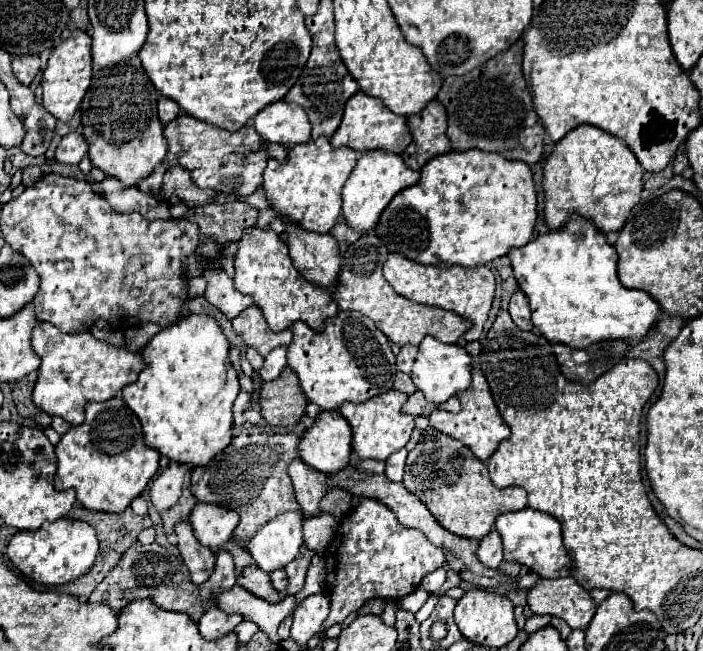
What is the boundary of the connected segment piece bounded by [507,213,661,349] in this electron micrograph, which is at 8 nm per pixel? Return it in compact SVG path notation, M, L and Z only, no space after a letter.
M571 213L569 221L553 231L537 235L523 247L509 249L507 257L511 259L513 275L527 295L531 305L533 325L545 335L545 339L569 345L573 349L585 349L601 339L627 339L637 341L647 335L647 331L655 325L661 309L655 299L637 289L627 289L617 279L617 253L613 245L607 243L605 233L601 233L593 221L581 217L579 213Z

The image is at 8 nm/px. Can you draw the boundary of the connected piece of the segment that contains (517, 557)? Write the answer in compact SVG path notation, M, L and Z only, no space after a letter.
M525 507L521 511L499 515L495 521L495 529L503 539L503 553L507 561L517 561L529 567L531 571L539 573L543 579L557 579L571 575L571 557L563 547L561 525L553 519L553 515Z

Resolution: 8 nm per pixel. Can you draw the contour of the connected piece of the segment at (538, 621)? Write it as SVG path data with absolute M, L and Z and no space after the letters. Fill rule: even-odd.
M533 615L533 617L529 617L527 623L525 623L525 631L527 631L527 633L533 633L533 631L537 631L537 629L541 629L541 627L545 627L545 625L549 625L549 621L551 621L549 615L545 615L545 617Z

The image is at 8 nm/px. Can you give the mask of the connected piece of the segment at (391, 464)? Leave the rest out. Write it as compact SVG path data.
M399 449L397 453L389 455L385 459L385 475L391 481L401 481L403 479L403 471L405 471L405 457L407 457L407 449Z

